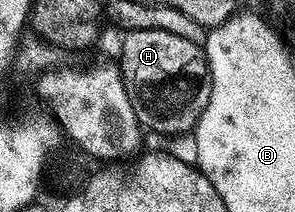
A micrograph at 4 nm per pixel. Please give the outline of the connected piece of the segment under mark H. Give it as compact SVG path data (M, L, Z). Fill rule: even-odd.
M167 30L125 31L124 41L120 44L120 60L118 67L124 85L128 91L130 102L134 106L136 121L141 129L157 132L160 136L184 136L195 129L198 118L202 118L202 110L206 110L208 99L212 93L212 79L208 73L208 58L199 43L192 41L191 35L181 36Z

